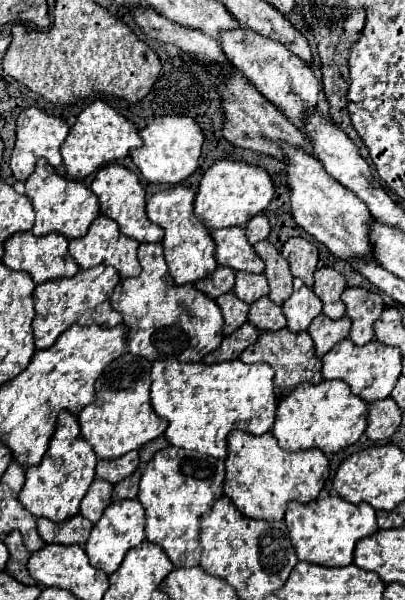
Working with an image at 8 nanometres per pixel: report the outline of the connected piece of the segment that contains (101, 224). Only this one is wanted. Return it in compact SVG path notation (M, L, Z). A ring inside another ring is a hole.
M99 215L91 223L87 235L69 241L69 253L81 269L91 269L95 265L113 265L123 279L125 277L135 277L135 275L141 273L141 265L139 265L139 259L137 259L137 247L139 247L139 243L135 239L123 235L119 231L119 225L105 215Z

